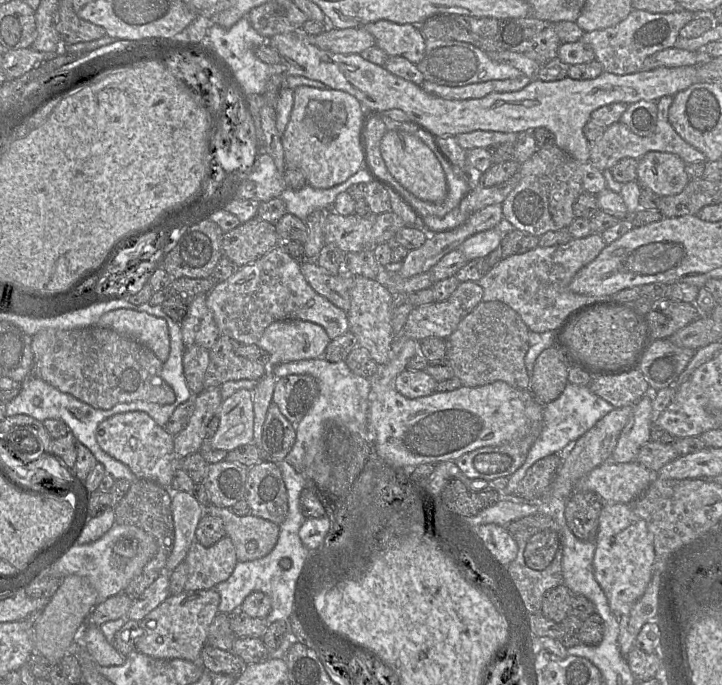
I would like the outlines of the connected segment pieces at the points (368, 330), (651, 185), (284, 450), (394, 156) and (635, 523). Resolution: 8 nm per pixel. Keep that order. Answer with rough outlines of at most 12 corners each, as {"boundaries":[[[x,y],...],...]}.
{"boundaries":[[[350,277],[349,330],[379,366],[396,337],[393,295],[380,281]],[[648,152],[637,161],[641,189],[659,197],[691,180],[675,154]],[[276,403],[269,405],[261,443],[267,458],[284,460],[296,437]],[[388,129],[381,156],[420,200],[441,203],[444,170],[417,136]],[[604,503],[594,577],[621,618],[644,594],[653,536],[629,504]]]}

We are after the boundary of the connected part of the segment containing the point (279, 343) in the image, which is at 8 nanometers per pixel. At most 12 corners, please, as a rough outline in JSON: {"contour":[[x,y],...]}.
{"contour":[[274,321],[257,345],[284,362],[323,357],[325,329]]}

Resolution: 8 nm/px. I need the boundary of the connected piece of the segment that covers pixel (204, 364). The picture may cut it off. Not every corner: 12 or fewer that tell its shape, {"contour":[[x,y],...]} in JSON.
{"contour":[[186,346],[183,370],[191,393],[204,390],[209,350]]}

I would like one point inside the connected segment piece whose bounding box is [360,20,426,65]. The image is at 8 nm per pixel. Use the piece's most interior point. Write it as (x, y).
(406, 40)

